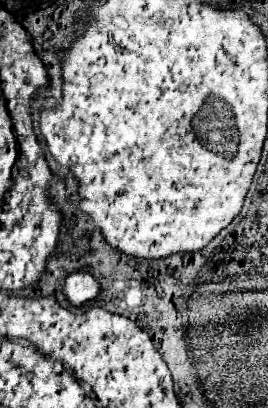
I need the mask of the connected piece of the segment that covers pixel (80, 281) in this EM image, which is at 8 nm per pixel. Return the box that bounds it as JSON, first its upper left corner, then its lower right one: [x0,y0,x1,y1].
[64,272,102,306]

